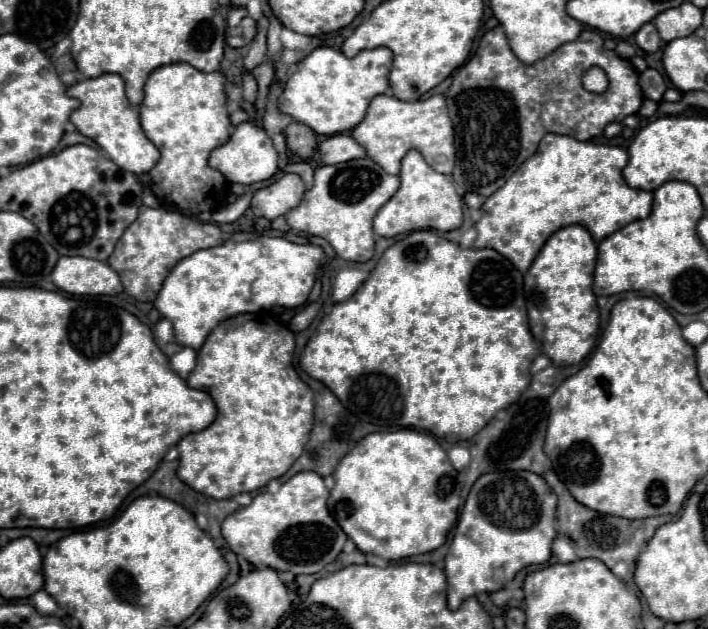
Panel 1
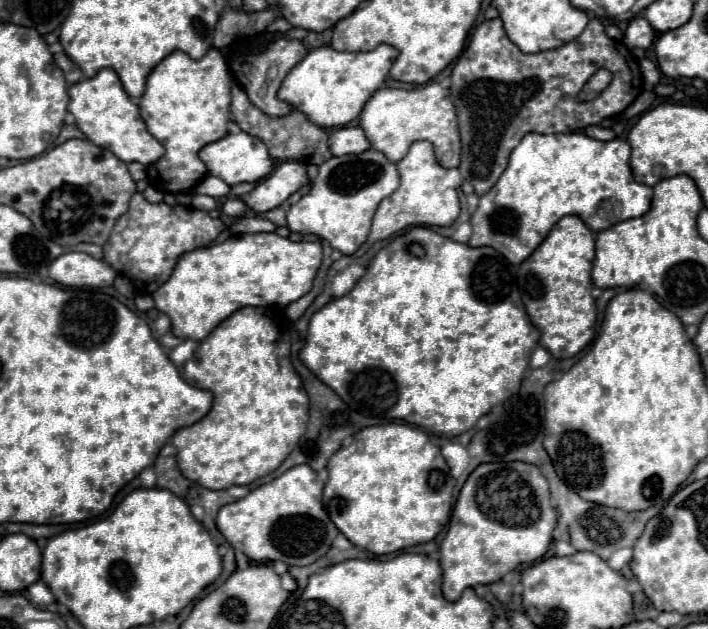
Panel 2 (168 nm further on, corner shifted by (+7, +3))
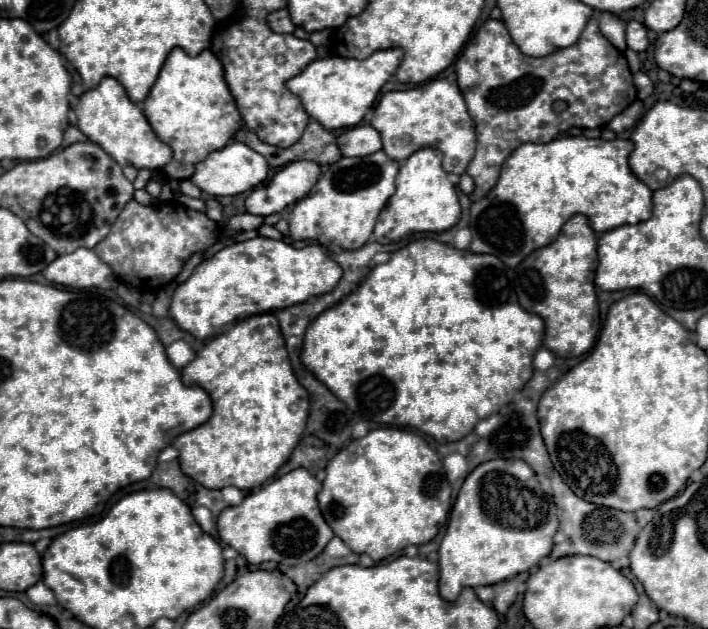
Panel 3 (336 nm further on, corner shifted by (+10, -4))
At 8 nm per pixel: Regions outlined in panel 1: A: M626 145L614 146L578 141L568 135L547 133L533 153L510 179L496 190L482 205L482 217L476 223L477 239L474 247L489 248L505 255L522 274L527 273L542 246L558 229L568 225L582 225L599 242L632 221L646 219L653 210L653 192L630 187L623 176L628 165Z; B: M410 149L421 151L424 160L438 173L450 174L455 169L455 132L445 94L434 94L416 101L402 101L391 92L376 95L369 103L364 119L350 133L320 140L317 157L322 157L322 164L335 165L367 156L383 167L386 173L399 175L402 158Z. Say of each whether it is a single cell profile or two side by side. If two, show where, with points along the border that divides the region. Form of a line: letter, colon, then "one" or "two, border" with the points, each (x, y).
A: one
B: two, border (350, 132), (351, 136), (361, 145), (367, 155)

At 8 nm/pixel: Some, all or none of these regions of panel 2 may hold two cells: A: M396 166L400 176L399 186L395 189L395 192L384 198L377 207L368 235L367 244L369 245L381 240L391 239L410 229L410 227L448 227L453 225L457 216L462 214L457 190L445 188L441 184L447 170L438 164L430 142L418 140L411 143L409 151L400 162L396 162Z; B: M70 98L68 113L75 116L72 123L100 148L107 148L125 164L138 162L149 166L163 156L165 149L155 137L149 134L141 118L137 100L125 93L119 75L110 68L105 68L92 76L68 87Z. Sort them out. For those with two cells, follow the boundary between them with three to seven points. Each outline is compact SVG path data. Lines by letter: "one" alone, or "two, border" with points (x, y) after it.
A: one
B: one

